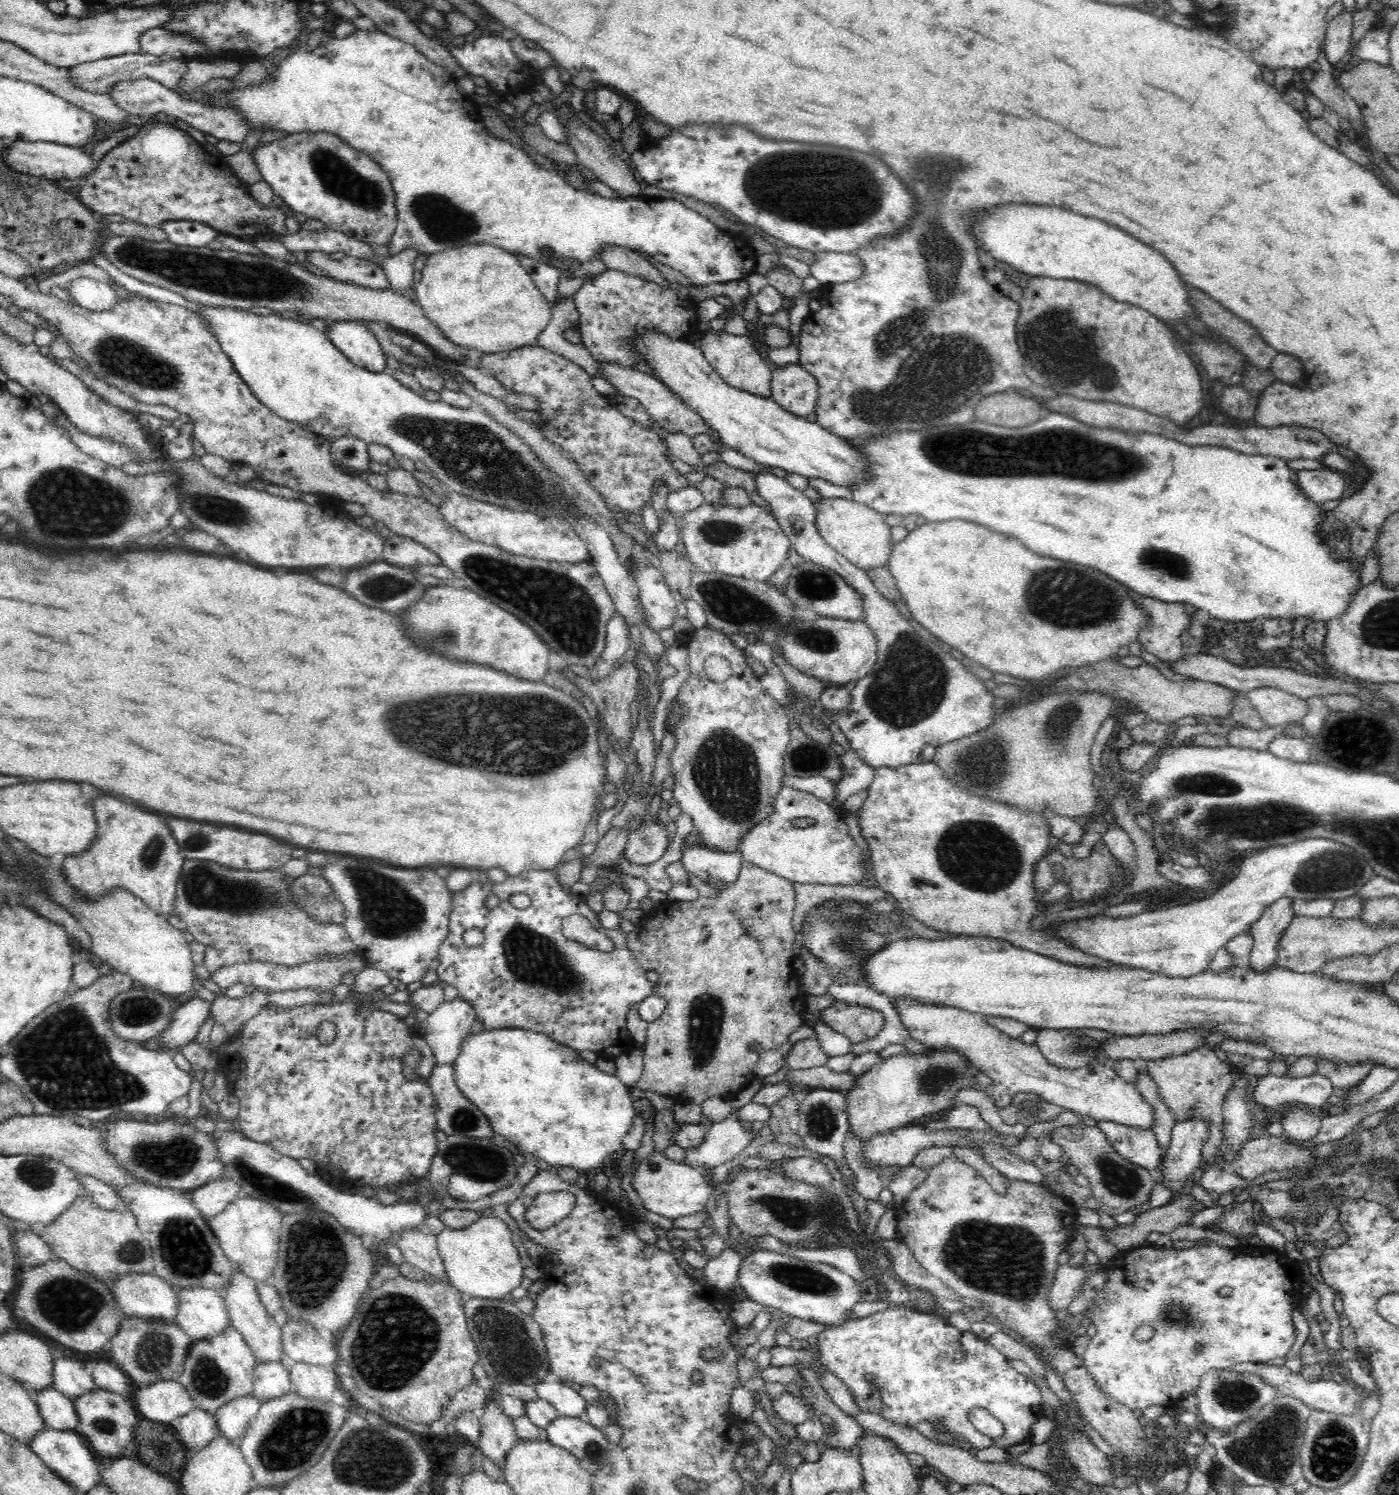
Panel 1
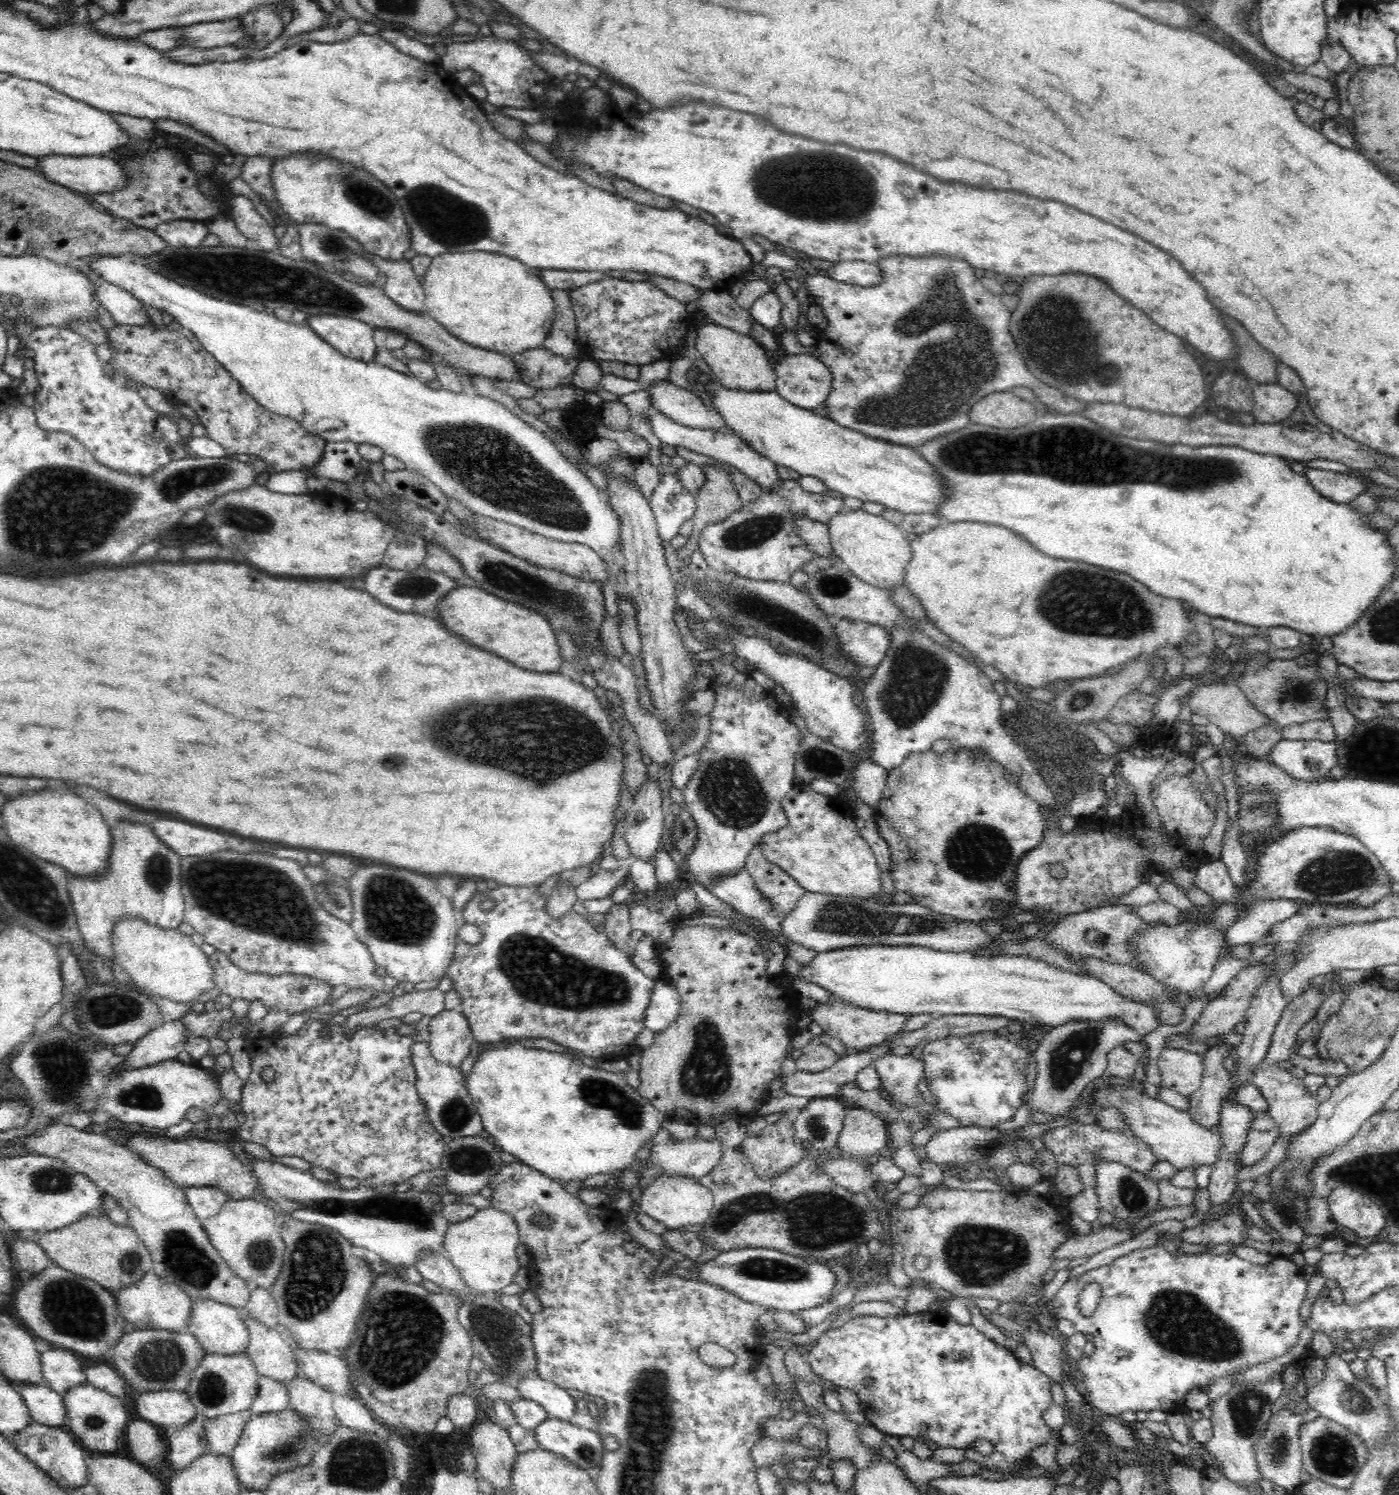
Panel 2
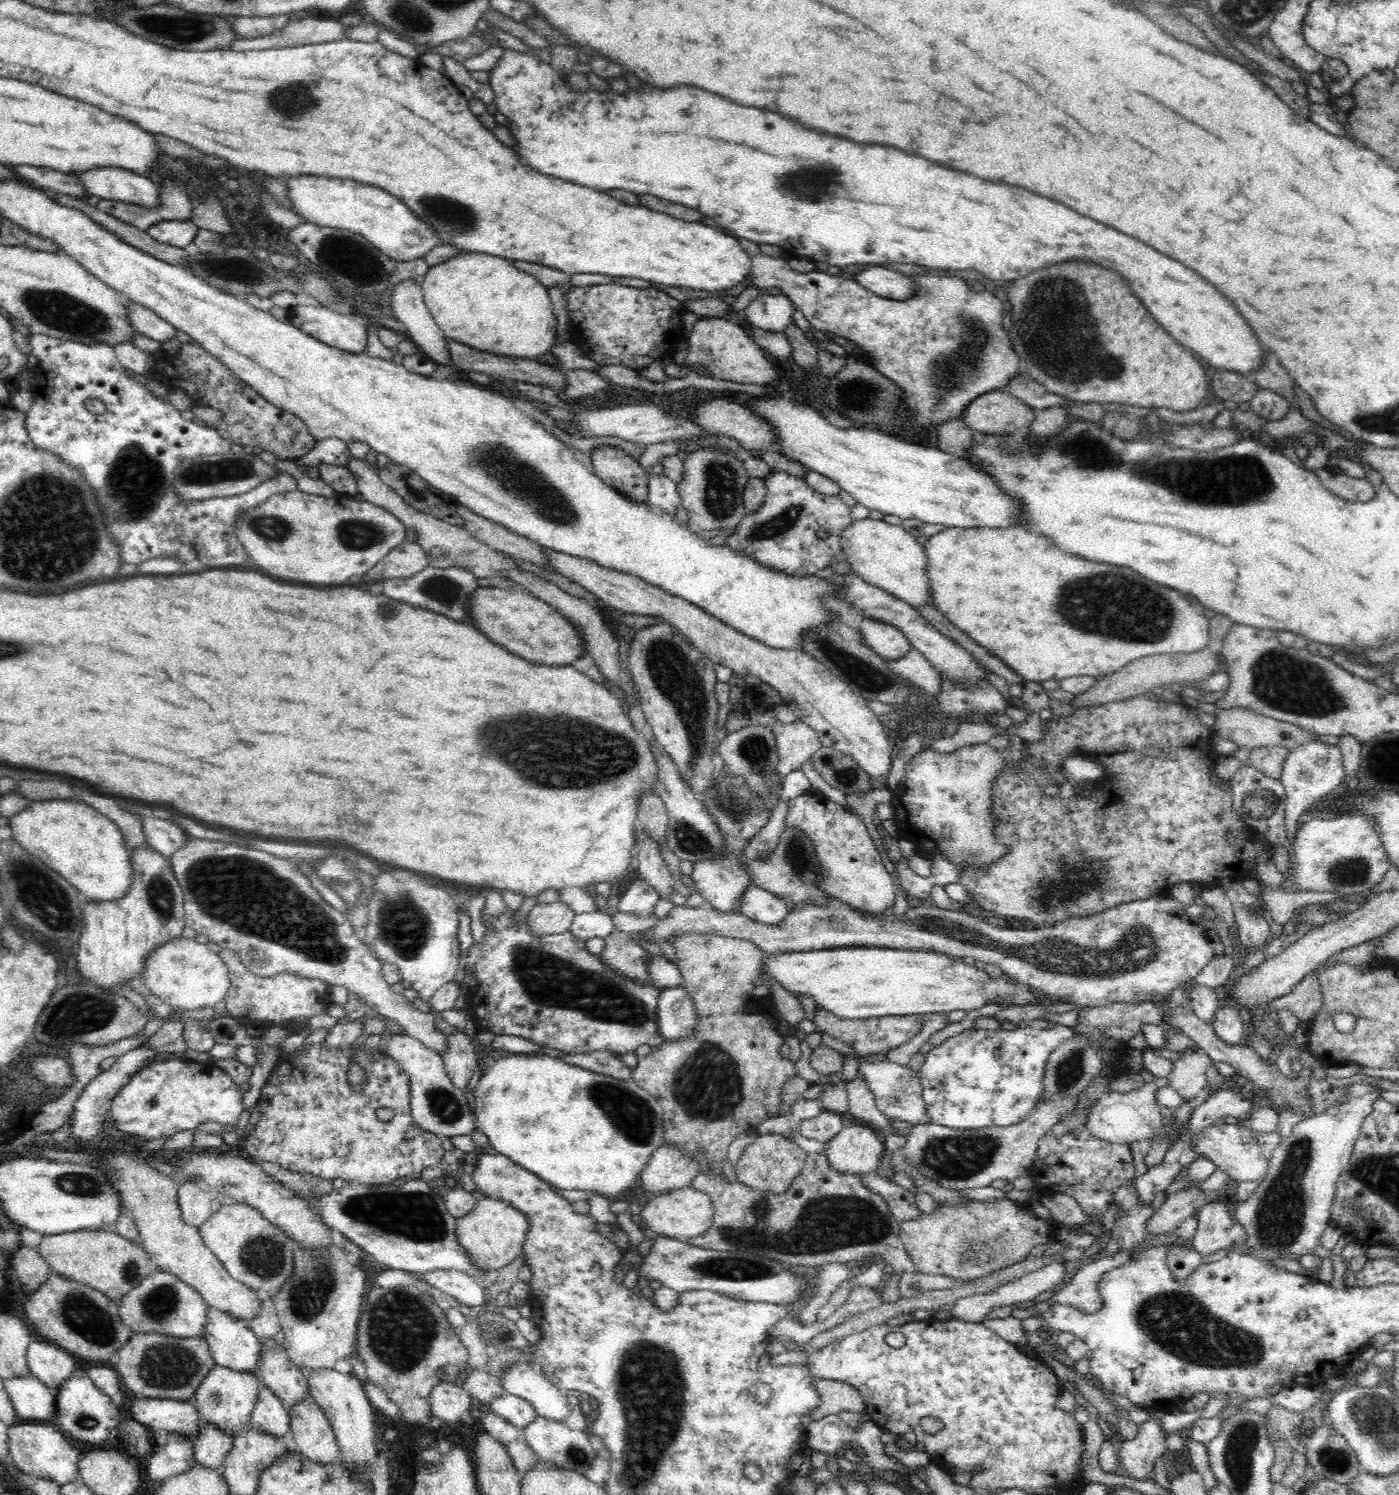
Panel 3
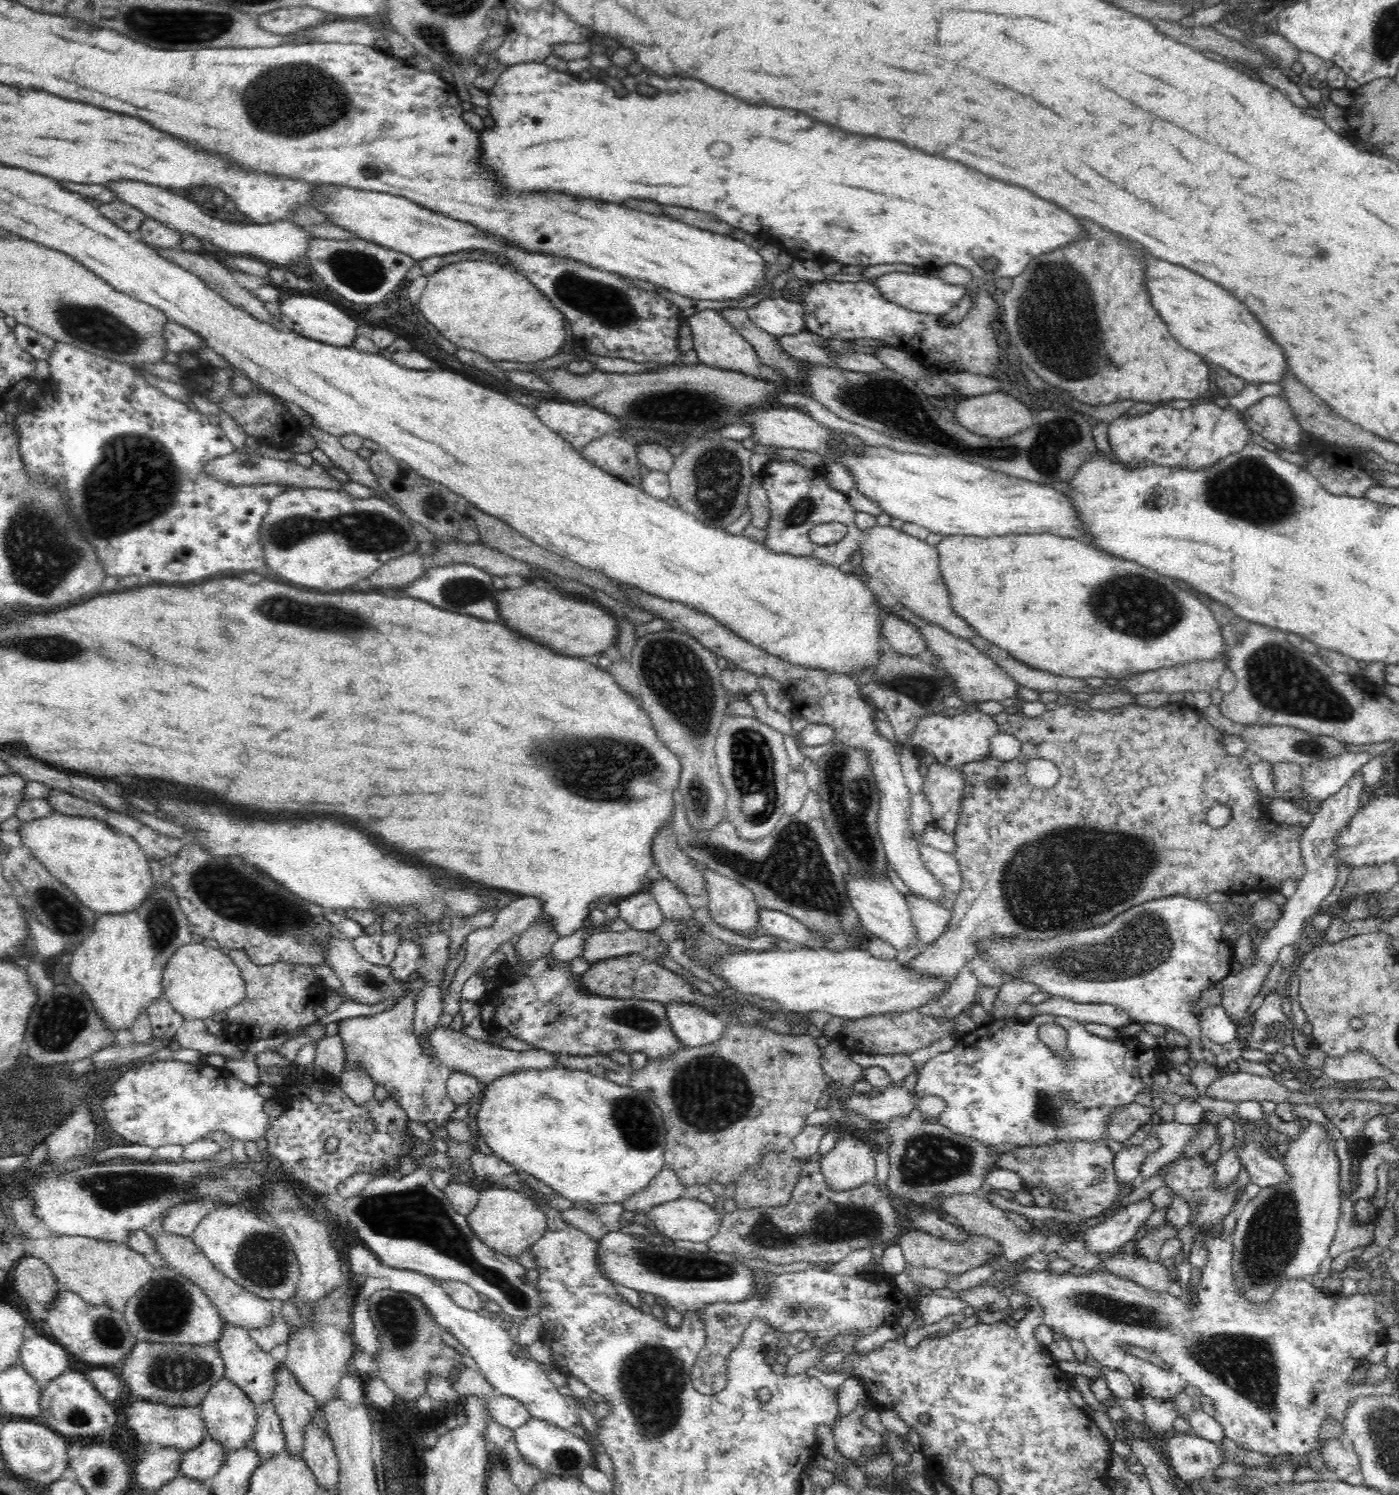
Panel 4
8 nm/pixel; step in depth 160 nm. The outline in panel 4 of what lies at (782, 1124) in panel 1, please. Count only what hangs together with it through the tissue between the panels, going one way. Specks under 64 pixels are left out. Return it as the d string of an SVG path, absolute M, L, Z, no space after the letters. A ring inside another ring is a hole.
M791 1150L784 1152L768 1152L762 1156L762 1164L752 1170L744 1170L744 1174L736 1180L734 1202L737 1208L756 1208L756 1206L771 1206L780 1208L786 1206L792 1196L794 1187L799 1181L801 1166L804 1162L796 1160Z

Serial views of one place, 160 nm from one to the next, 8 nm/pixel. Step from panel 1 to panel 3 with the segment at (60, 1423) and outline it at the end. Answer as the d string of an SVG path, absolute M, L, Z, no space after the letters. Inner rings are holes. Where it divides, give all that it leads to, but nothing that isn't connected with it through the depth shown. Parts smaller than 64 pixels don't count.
M34 1375L3 1379L3 1385L23 1421L48 1420L55 1415L55 1395Z

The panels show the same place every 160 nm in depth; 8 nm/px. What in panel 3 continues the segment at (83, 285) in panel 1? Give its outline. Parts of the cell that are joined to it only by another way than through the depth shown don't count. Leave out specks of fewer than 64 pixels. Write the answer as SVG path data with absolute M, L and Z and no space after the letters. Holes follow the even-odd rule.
M130 302L128 304L128 318L131 326L140 334L158 340L158 342L168 342L176 337L177 329L165 322L153 310L141 304Z

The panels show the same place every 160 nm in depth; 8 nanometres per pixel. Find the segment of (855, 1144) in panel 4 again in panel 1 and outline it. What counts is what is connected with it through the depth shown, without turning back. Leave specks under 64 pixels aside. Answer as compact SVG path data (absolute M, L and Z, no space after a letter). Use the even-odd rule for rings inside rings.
M953 1048L932 1049L927 1055L907 1051L881 1059L866 1074L860 1074L856 1086L846 1094L850 1131L866 1142L872 1134L888 1132L926 1114L954 1107L959 1090L978 1087L974 1075L979 1071Z

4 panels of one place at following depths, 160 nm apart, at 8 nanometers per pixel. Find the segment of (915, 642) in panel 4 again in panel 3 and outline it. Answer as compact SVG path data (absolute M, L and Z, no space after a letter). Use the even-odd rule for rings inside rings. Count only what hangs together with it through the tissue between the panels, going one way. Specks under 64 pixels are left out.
M865 618L859 628L866 645L874 649L880 657L888 660L898 660L908 654L913 648L908 637L898 630L894 625Z

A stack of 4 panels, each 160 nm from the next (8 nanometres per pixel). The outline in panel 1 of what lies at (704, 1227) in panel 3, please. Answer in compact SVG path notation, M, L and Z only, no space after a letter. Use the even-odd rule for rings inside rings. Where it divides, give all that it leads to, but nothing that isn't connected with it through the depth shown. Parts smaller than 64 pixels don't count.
M652 1152L641 1160L634 1173L632 1184L644 1208L662 1215L662 1218L672 1220L704 1210L712 1195L703 1168L693 1167L685 1162L677 1163L668 1159L663 1152Z

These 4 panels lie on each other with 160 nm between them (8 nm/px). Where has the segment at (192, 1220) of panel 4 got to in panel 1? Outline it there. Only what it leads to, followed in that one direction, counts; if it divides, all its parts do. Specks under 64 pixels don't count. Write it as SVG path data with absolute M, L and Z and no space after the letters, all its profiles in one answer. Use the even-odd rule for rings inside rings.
M225 1177L214 1180L191 1191L194 1206L208 1220L222 1212L233 1200L236 1200L241 1186L234 1180Z

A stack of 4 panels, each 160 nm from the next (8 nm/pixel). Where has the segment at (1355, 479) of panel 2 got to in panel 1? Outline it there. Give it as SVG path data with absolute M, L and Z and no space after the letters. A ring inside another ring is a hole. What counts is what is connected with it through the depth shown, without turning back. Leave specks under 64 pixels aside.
M1332 468L1299 470L1294 476L1298 486L1308 498L1319 504L1328 500L1340 501L1346 490L1344 478Z

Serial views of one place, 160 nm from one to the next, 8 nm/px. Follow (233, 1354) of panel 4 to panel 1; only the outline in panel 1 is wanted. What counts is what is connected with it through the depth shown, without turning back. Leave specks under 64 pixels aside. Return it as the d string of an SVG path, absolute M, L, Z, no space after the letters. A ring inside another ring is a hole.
M207 1287L179 1290L176 1323L193 1341L220 1336L232 1325L223 1293Z

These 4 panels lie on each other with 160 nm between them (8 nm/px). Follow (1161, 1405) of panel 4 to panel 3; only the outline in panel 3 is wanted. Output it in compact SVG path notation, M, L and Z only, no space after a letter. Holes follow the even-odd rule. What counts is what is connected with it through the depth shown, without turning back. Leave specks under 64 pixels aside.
M1149 1416L1139 1424L1136 1437L1122 1443L1122 1466L1130 1477L1147 1479L1146 1476L1152 1470L1156 1458L1163 1455L1166 1449L1166 1433L1162 1429L1162 1419Z

